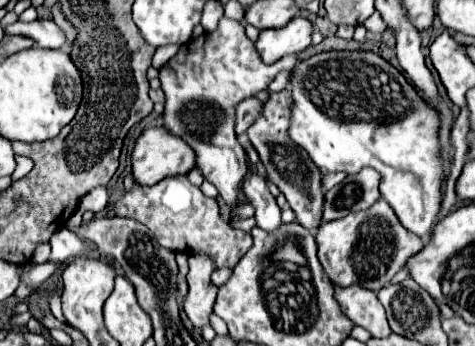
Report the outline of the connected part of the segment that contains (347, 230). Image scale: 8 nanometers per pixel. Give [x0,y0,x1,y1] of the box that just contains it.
[316,198,424,290]

